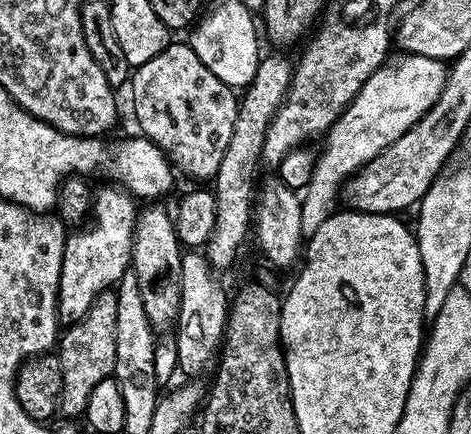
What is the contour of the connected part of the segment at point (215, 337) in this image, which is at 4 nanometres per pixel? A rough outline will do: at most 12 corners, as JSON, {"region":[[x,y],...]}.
{"region":[[200,251],[182,259],[178,369],[217,364],[230,293]]}

